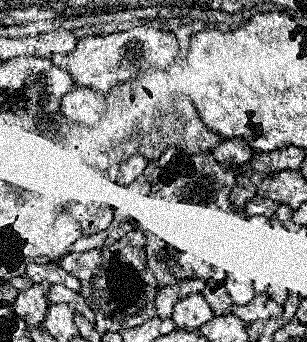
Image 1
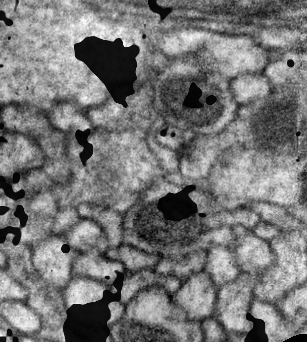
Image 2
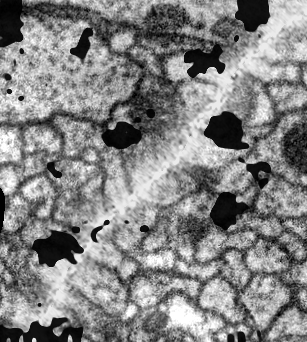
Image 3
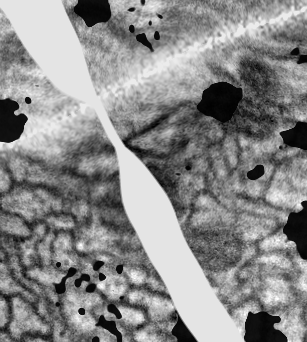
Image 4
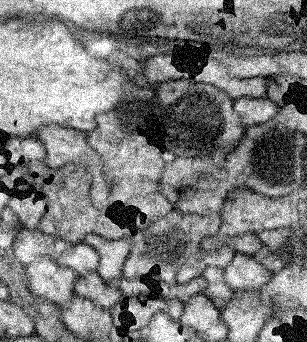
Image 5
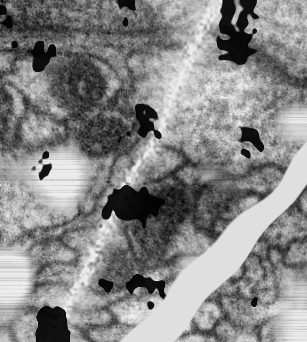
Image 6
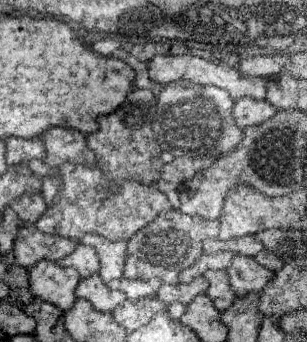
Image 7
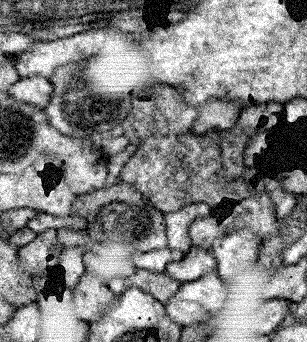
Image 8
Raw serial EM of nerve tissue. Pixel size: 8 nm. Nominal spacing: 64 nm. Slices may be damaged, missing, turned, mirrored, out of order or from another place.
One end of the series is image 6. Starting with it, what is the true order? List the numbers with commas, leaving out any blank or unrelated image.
6, 4, 1, 2, 8, 7, 5, 3

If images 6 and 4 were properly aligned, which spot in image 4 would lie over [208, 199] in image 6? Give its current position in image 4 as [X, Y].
[79, 197]

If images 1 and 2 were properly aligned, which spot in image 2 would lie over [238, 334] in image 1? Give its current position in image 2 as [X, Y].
[43, 259]

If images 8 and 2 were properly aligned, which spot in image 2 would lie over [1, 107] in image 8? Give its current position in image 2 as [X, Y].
[282, 100]

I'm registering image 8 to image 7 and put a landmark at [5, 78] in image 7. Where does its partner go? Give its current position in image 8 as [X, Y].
[276, 43]

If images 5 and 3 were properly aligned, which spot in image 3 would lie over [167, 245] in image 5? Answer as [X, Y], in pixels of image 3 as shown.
[190, 224]

